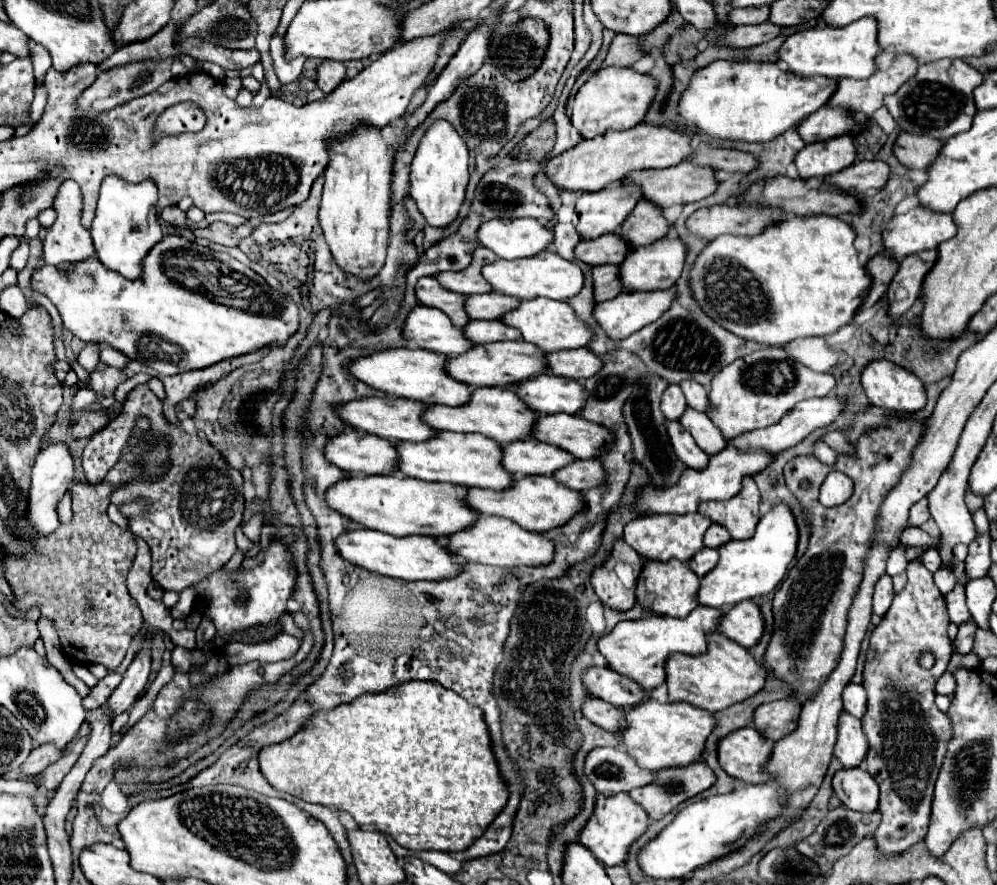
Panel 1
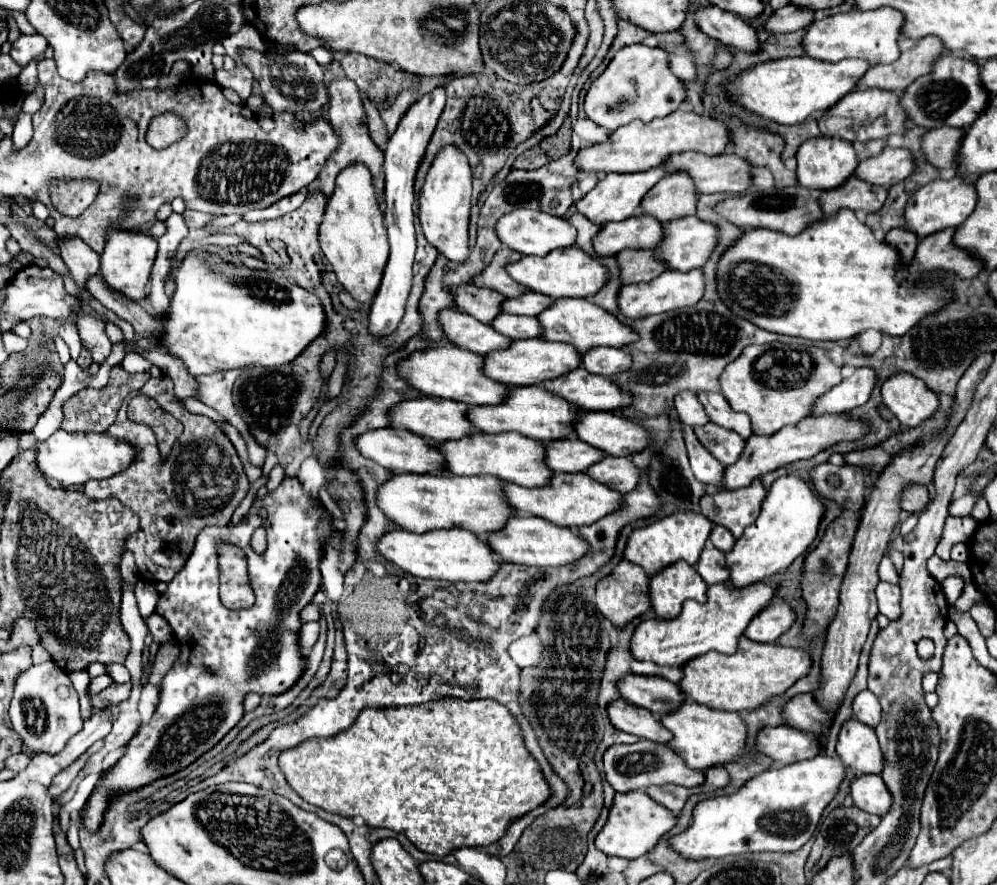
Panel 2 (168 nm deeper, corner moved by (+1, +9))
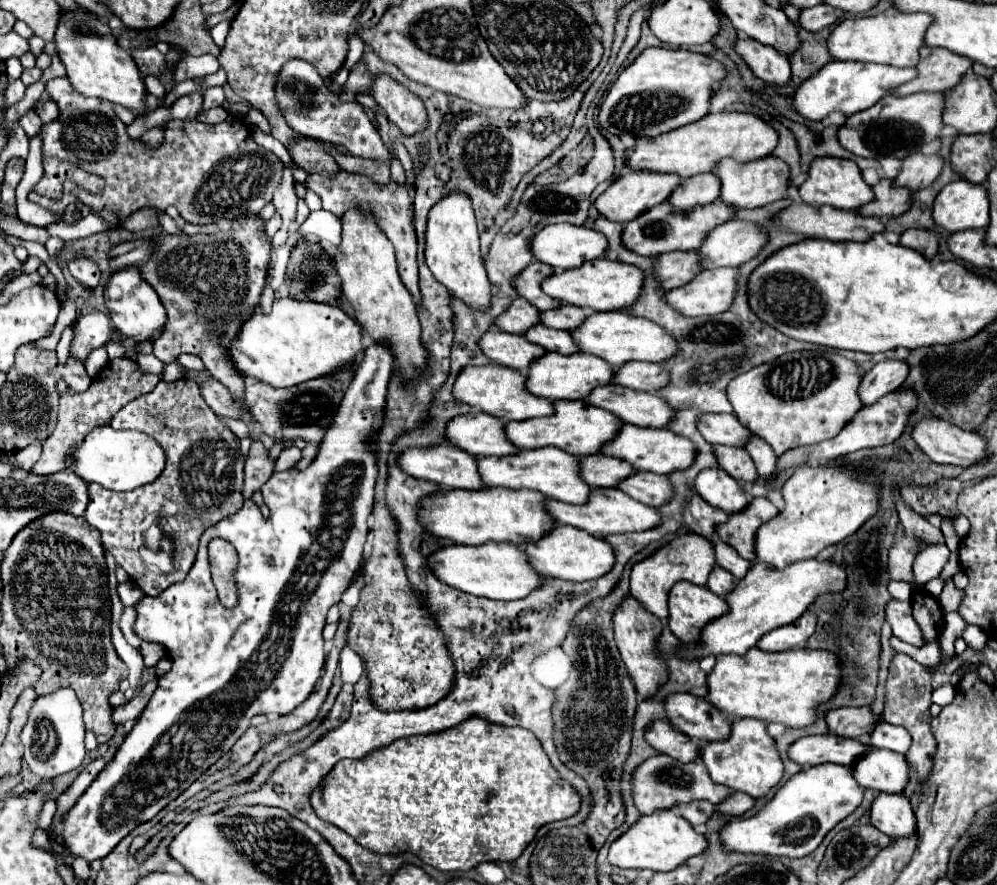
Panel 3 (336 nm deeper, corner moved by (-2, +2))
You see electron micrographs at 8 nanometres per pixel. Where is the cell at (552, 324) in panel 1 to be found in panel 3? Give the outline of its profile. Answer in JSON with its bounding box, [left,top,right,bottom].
[572,310,680,366]

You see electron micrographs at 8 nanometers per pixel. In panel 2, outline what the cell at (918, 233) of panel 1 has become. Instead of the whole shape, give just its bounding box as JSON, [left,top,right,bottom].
[905,179,977,239]

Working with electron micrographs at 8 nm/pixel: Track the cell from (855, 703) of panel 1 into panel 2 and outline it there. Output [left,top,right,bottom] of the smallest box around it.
[853,691,881,727]

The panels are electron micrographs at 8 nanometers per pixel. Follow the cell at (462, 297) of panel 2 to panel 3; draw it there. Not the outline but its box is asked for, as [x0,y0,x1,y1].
[496,298,540,334]

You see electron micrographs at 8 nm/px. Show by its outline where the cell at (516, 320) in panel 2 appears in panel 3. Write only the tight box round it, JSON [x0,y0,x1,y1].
[524,324,580,356]

